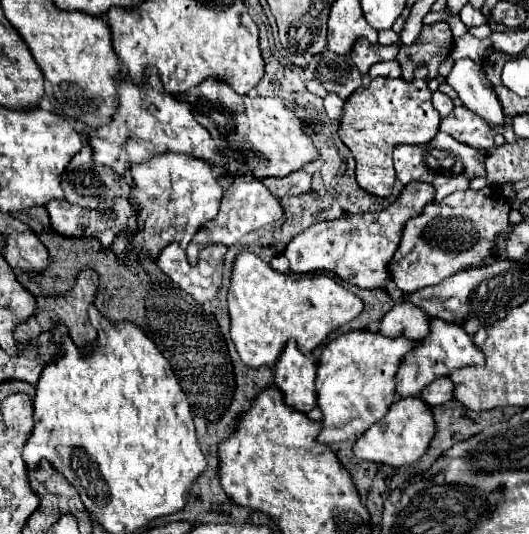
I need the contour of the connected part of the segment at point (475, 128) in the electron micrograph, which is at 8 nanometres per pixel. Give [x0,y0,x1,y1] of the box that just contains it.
[441,106,495,150]

